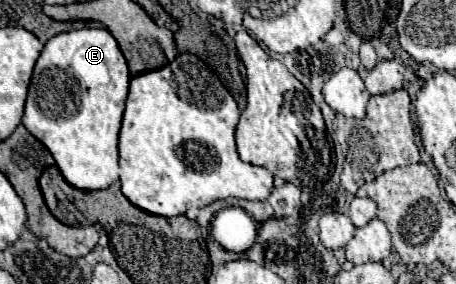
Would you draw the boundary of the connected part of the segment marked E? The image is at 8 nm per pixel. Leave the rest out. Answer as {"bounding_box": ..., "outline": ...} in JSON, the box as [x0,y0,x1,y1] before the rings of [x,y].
{"bounding_box":[23,30,129,190],"outline":[[[109,30],[61,32],[45,44],[33,70],[23,126],[47,146],[71,186],[103,190],[119,180],[117,142],[127,90],[129,68]]]}

